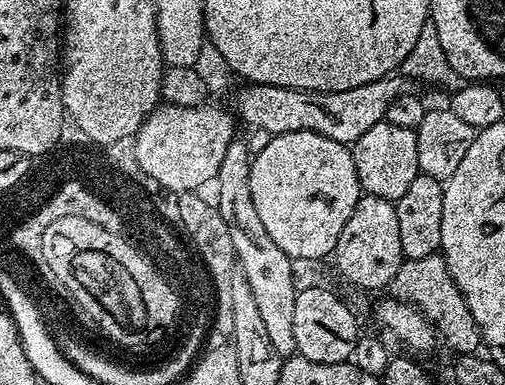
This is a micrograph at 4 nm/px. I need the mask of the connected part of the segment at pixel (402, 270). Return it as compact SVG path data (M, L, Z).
M437 253L430 257L405 259L390 284L390 295L403 303L413 303L432 324L437 336L456 355L471 355L481 350L480 330L466 305L460 290L446 269L444 256Z

